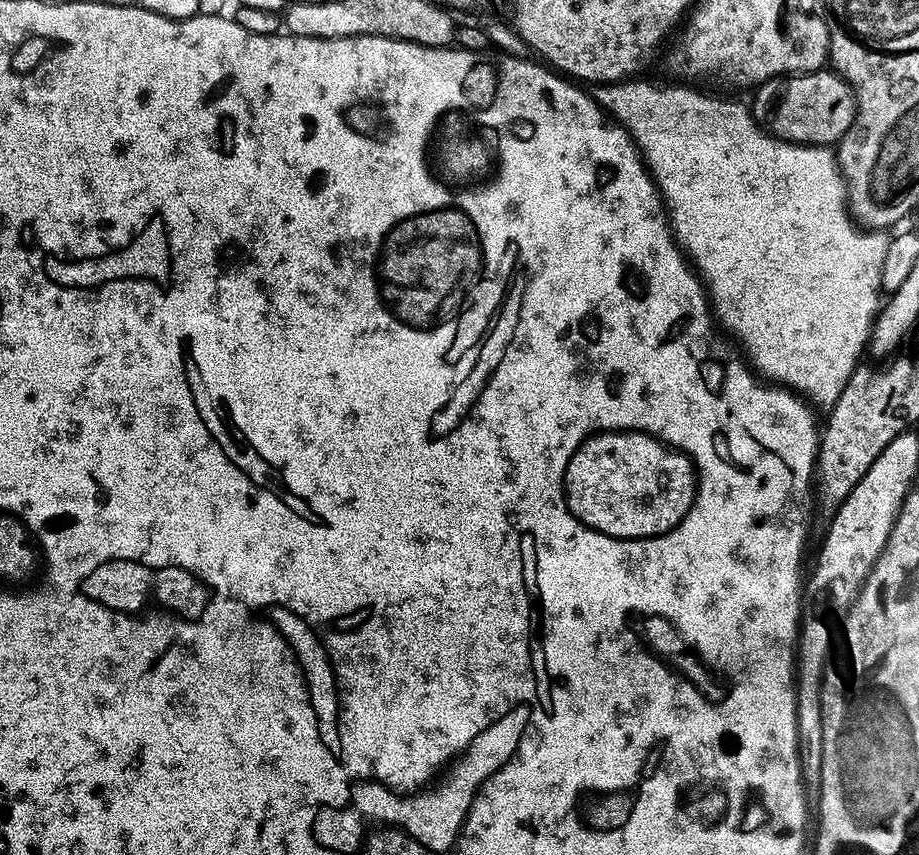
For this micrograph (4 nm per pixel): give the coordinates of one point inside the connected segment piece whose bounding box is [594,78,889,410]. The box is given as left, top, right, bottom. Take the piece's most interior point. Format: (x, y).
(765, 222)

